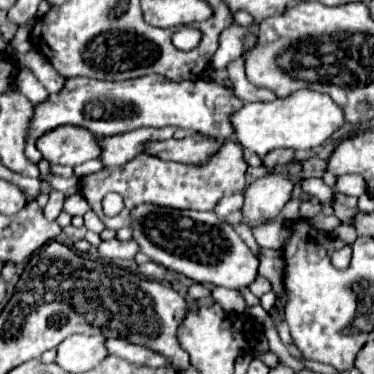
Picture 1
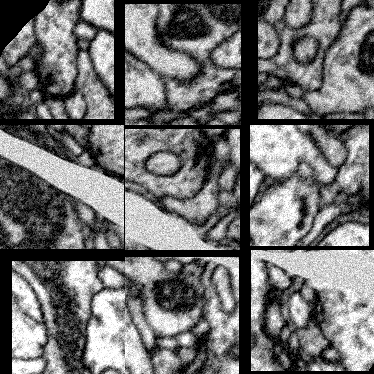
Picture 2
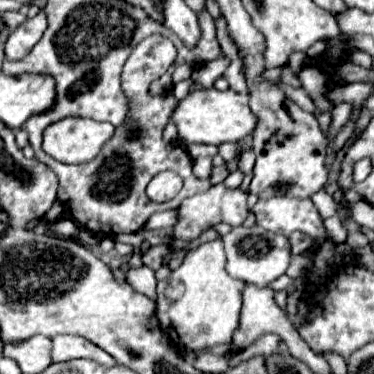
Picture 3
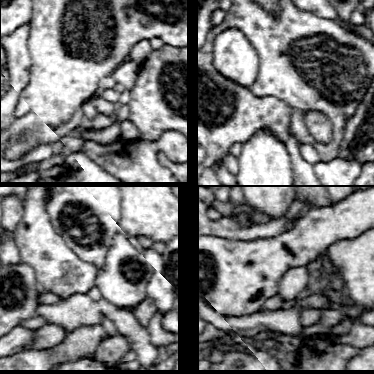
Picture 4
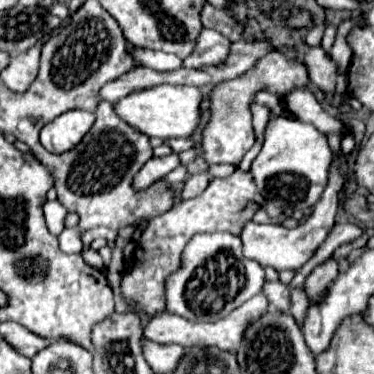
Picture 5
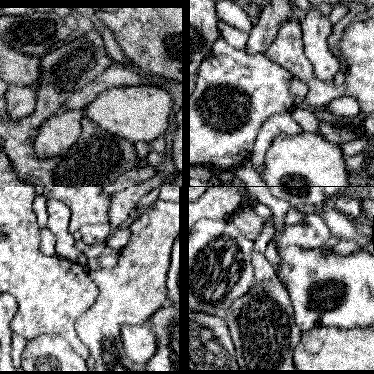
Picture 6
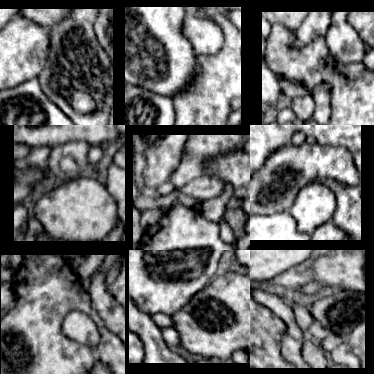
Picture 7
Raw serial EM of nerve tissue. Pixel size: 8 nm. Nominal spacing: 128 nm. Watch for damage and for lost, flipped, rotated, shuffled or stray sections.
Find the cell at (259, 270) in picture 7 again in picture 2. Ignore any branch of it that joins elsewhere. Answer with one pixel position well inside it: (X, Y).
(270, 137)

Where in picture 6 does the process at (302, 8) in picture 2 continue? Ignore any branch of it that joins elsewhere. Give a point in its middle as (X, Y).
(237, 92)

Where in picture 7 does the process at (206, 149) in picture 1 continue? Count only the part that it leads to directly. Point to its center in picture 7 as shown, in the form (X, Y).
(315, 205)

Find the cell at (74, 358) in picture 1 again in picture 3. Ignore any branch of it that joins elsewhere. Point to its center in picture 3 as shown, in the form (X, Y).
(33, 357)

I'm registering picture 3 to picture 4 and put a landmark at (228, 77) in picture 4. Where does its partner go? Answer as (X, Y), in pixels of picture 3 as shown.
(90, 143)

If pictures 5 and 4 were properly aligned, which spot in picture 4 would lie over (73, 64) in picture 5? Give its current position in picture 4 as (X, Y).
(306, 54)

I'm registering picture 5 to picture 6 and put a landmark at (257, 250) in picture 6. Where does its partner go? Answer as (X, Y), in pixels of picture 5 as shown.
(255, 254)

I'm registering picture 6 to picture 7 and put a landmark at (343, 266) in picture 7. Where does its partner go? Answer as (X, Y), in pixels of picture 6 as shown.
(39, 74)

